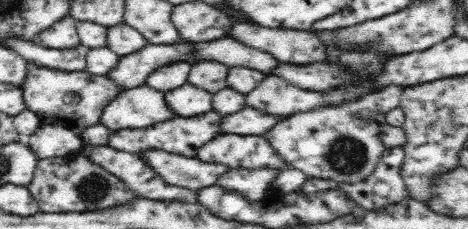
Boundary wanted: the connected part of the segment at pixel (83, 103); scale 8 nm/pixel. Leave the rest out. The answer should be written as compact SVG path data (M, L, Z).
M26 61L26 73L28 77L24 77L24 83L20 85L22 91L24 91L24 101L26 101L26 107L28 110L40 115L42 117L42 123L56 123L58 119L58 125L62 127L70 127L70 123L74 127L90 127L90 125L96 125L100 115L102 115L102 109L104 105L108 105L119 92L124 89L117 86L116 83L110 81L108 77L102 77L102 75L88 75L86 70L76 71L72 73L66 73L66 71L52 71L52 69L46 69L46 67L38 67L33 61Z

